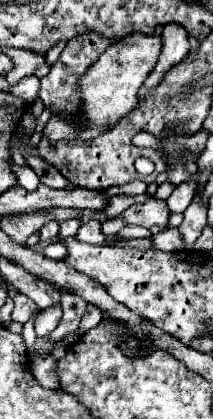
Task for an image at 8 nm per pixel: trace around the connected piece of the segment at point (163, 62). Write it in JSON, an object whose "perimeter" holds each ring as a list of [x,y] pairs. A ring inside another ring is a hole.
{"perimeter":[[[177,23],[163,25],[163,51],[161,51],[161,57],[157,61],[157,67],[153,69],[153,73],[147,77],[145,85],[141,87],[139,95],[143,97],[145,91],[153,89],[163,79],[165,71],[171,69],[173,65],[177,65],[187,53],[189,53],[187,31],[181,25],[177,25]]]}

